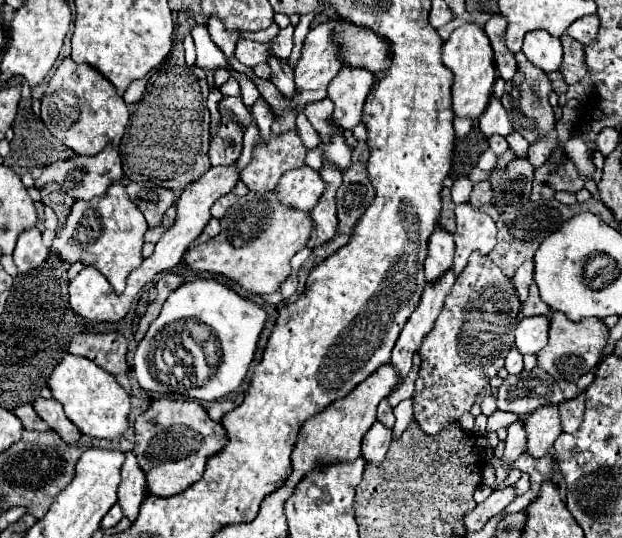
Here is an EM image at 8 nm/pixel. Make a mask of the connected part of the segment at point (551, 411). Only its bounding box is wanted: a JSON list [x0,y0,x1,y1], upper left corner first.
[523,405,563,457]

